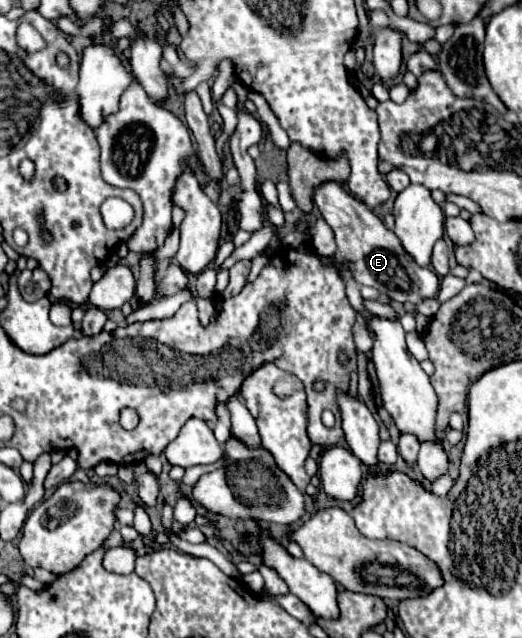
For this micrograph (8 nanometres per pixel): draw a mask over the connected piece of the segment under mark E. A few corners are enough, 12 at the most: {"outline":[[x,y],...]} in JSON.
{"outline":[[339,181],[313,201],[357,283],[399,303],[439,293],[399,237]]}

